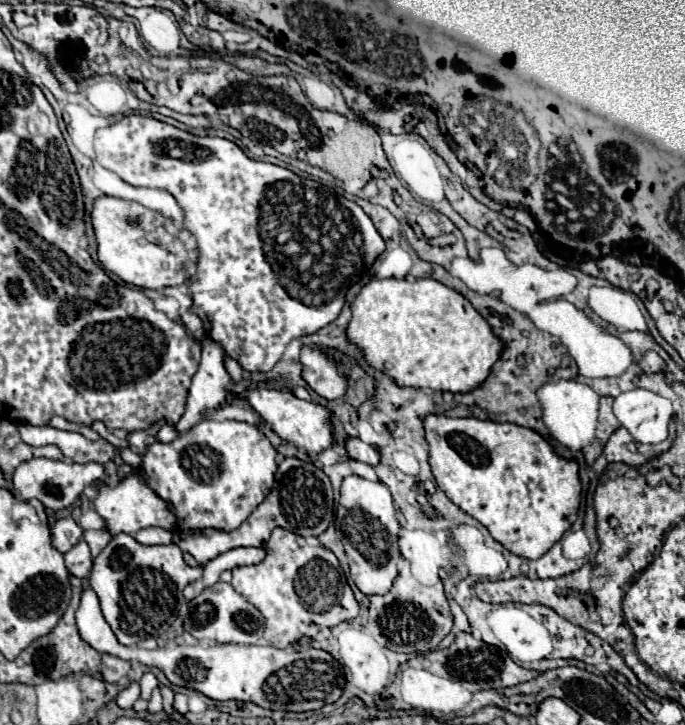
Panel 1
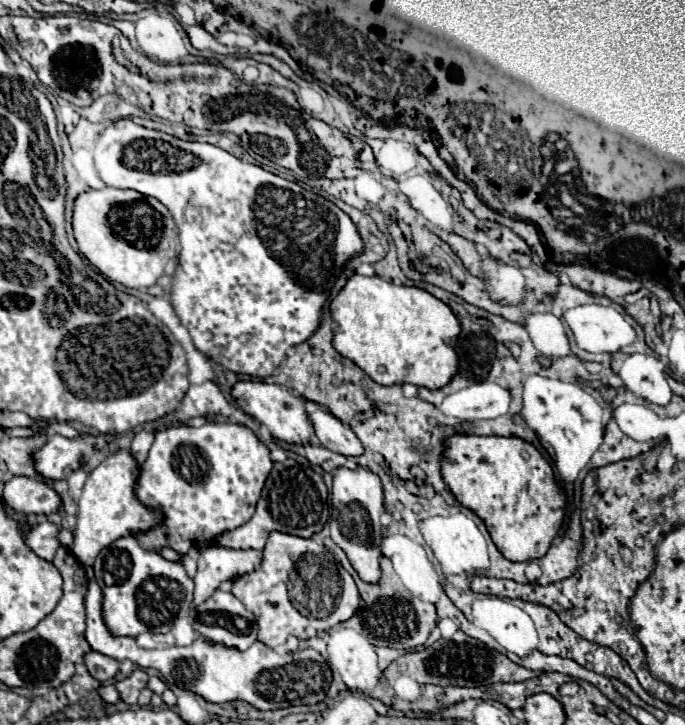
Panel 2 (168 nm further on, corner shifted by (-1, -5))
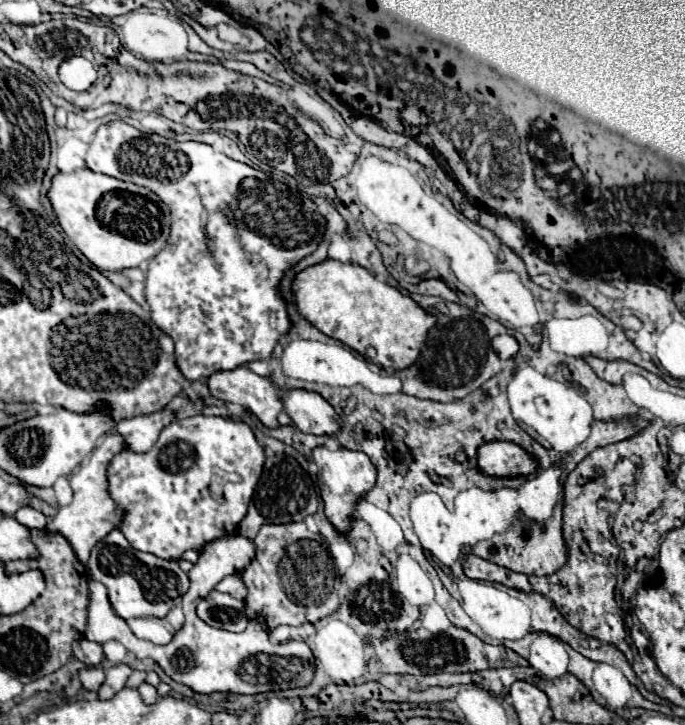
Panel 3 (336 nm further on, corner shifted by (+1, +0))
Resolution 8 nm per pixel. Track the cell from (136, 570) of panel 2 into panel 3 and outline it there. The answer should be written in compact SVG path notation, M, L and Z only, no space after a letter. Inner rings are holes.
M121 529L111 531L105 539L101 539L91 549L91 559L87 563L91 577L103 583L109 589L109 601L119 617L133 619L133 617L165 617L169 609L173 609L181 595L189 587L187 573L181 571L177 561L165 561L151 553L135 551Z

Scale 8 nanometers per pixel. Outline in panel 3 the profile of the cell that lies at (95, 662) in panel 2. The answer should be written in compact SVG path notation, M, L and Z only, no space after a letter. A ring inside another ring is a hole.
M85 637L73 643L73 655L87 667L97 667L103 661L103 649L99 643L91 643Z

